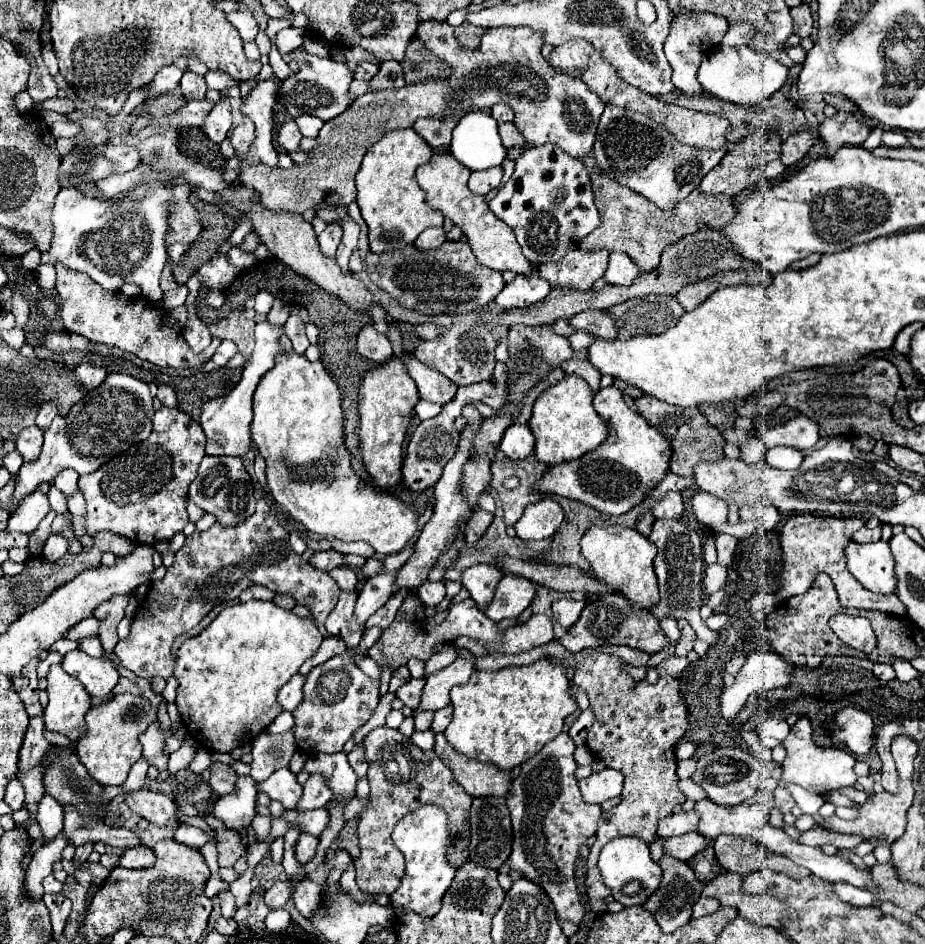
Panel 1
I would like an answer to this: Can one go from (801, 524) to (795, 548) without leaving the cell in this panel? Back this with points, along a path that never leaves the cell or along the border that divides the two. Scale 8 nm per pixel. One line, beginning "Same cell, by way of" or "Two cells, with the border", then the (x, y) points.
Same cell, by way of (806, 538)

